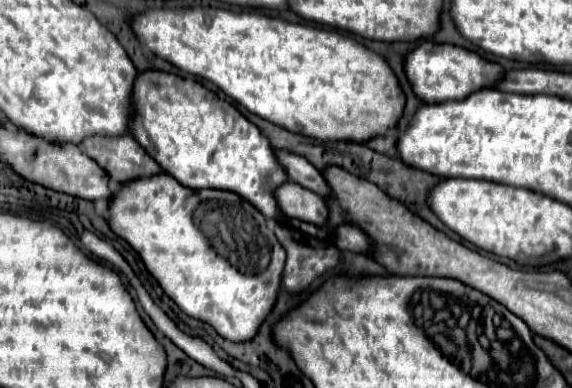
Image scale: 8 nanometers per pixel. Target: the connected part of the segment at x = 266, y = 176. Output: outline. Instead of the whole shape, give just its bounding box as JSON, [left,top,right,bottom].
[132,72,288,218]

